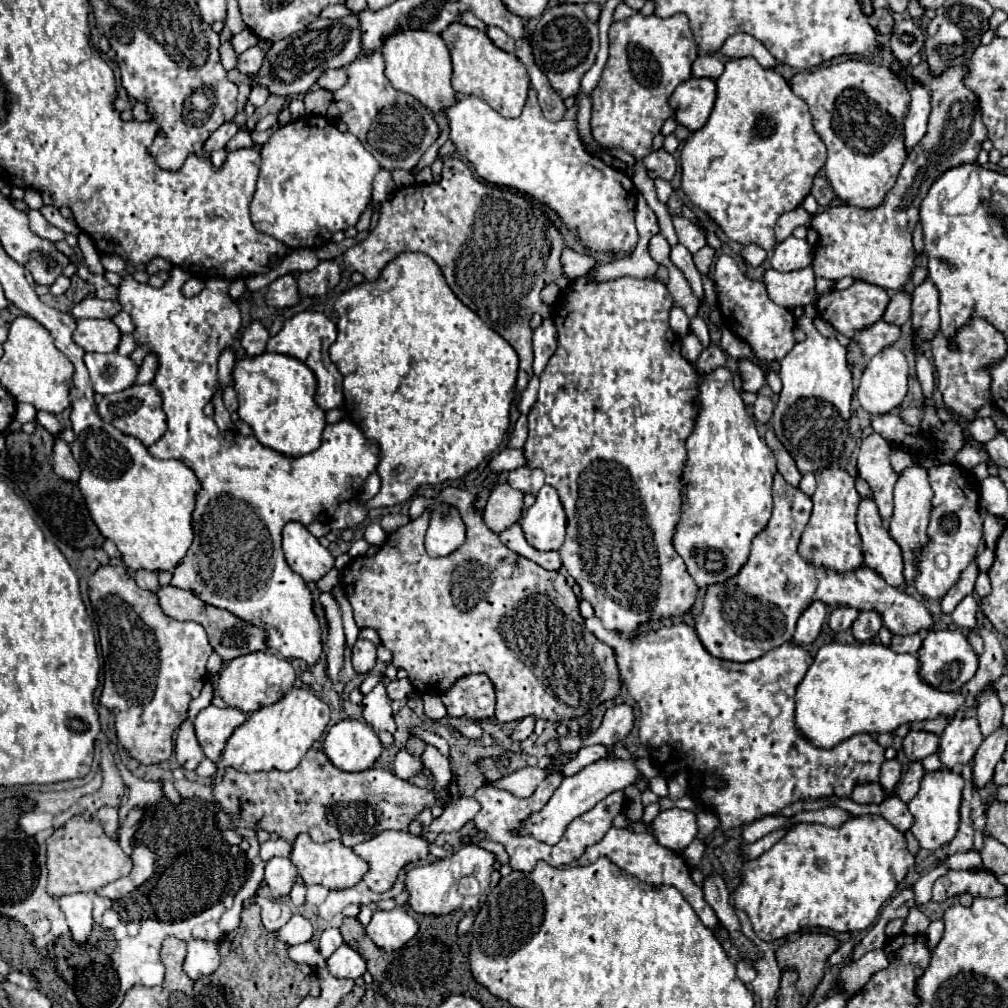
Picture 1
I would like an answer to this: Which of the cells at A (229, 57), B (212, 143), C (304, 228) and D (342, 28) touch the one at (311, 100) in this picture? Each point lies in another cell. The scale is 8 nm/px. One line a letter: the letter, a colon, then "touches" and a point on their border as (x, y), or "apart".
A: apart
B: apart
C: touches (317, 115)
D: touches (308, 91)

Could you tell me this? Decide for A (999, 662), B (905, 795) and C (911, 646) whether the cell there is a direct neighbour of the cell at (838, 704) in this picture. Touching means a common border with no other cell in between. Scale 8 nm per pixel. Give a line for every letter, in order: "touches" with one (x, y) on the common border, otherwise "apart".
A: touches (966, 698)
B: apart
C: touches (901, 653)

